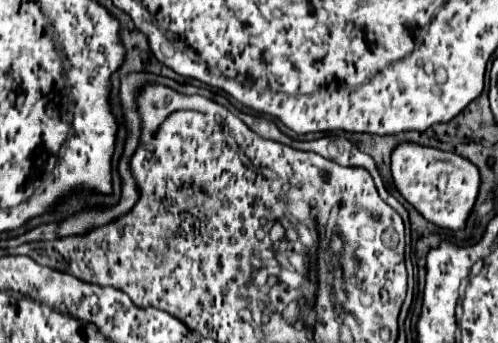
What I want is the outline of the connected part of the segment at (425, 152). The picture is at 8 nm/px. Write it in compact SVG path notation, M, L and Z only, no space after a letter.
M404 141L394 147L390 169L400 195L412 207L416 207L426 221L446 229L462 229L466 225L466 219L470 215L480 187L478 169L468 159L444 153L434 147Z

